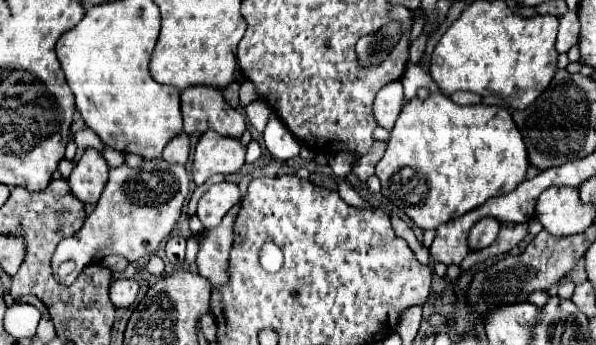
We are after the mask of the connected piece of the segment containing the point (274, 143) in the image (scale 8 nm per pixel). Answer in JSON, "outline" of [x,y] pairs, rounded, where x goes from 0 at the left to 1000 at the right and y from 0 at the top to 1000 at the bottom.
{"outline":[[[458,319],[441,380],[441,406],[446,432],[466,461],[490,461],[503,443],[500,409]]]}

